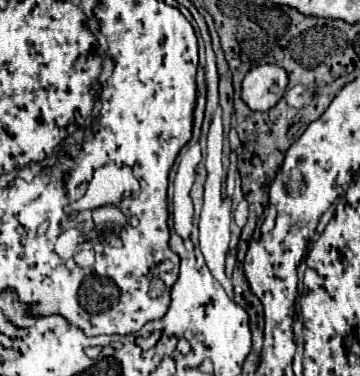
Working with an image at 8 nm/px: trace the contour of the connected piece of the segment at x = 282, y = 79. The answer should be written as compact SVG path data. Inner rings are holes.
M259 65L243 79L241 99L253 111L269 111L287 89L287 73L279 65Z

